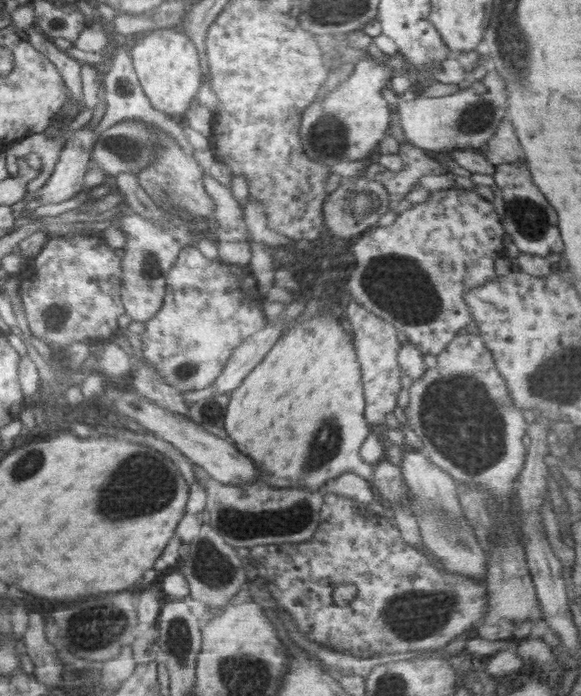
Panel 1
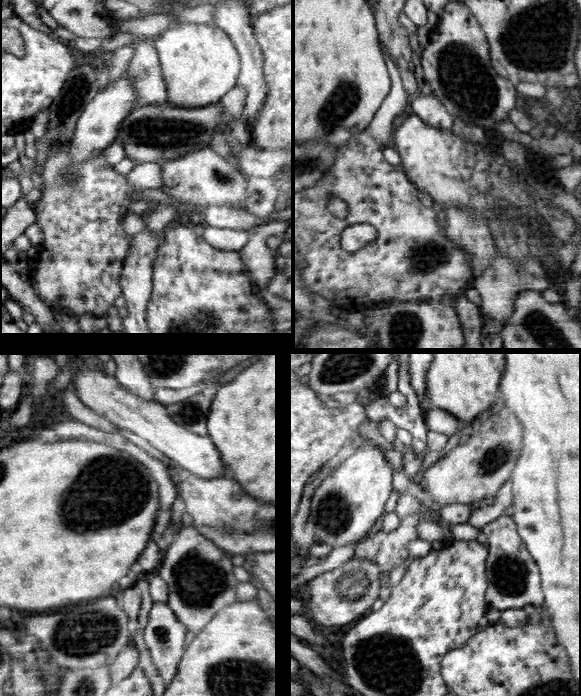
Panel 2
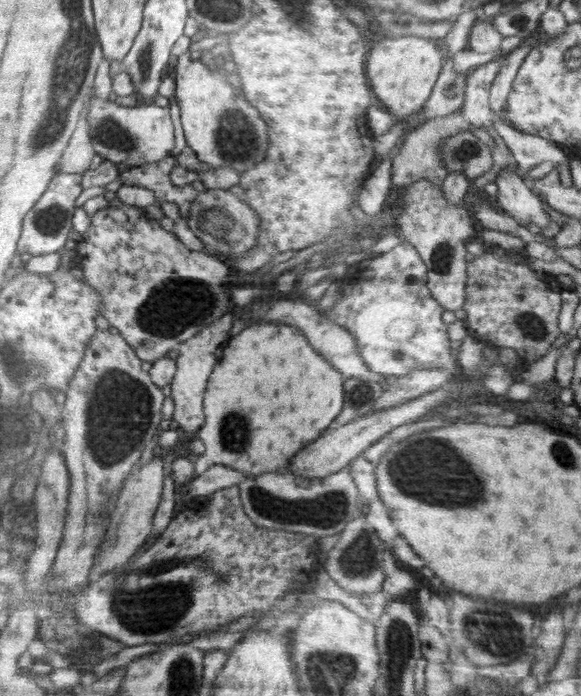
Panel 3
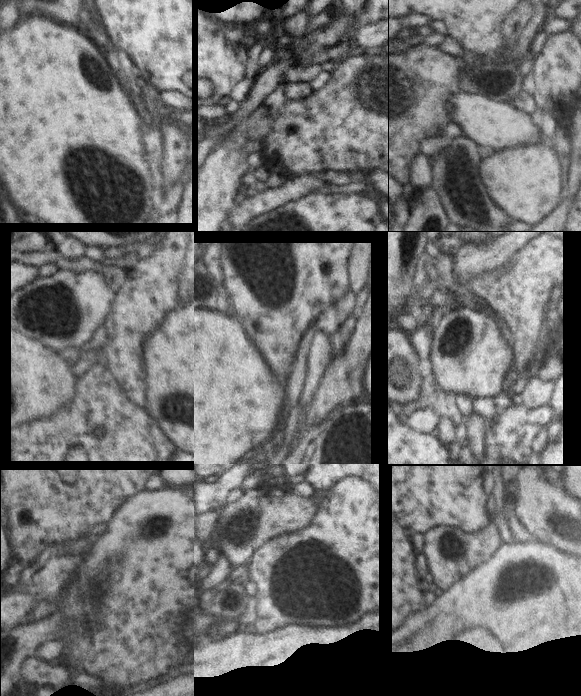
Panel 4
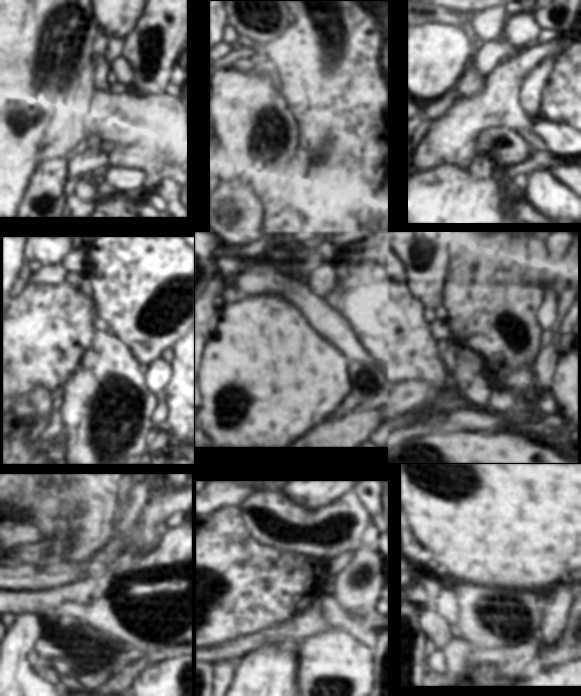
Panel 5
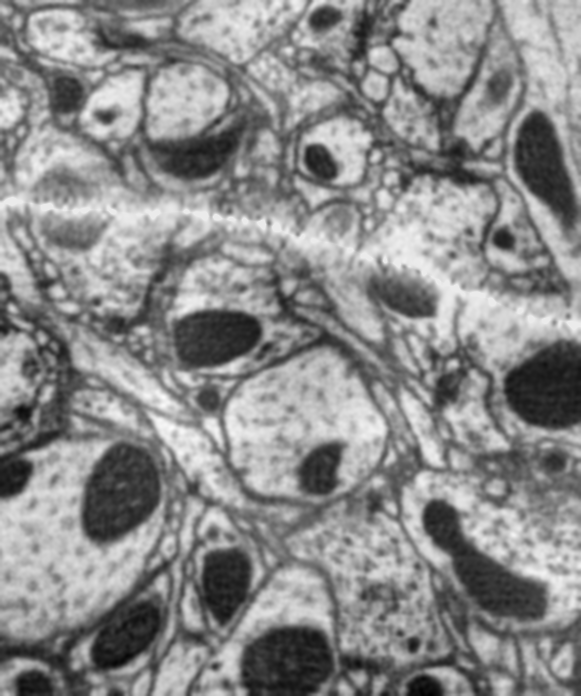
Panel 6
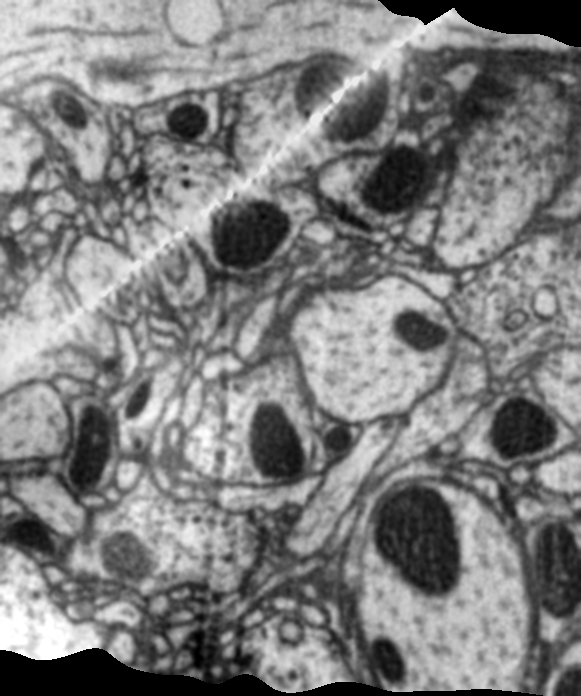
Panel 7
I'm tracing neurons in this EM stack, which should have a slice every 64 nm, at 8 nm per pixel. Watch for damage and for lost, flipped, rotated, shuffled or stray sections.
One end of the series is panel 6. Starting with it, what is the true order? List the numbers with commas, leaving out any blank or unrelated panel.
6, 4, 7, 2, 1, 3, 5

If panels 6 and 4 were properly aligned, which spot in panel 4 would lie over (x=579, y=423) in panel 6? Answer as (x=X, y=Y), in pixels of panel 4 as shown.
(x=280, y=614)

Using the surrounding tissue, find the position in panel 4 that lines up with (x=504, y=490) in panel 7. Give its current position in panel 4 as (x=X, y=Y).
(x=55, y=251)

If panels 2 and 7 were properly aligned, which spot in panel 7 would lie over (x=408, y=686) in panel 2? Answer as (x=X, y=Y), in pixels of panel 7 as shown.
(x=277, y=219)

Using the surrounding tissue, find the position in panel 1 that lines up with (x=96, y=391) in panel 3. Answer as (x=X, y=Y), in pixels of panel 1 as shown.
(x=485, y=399)

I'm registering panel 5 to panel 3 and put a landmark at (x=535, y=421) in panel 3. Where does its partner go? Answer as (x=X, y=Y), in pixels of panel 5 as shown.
(x=514, y=432)

